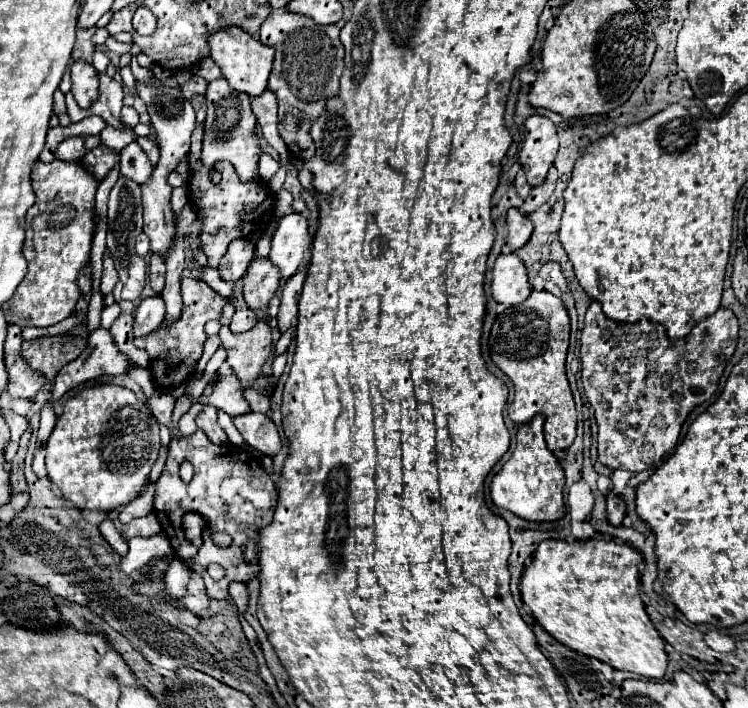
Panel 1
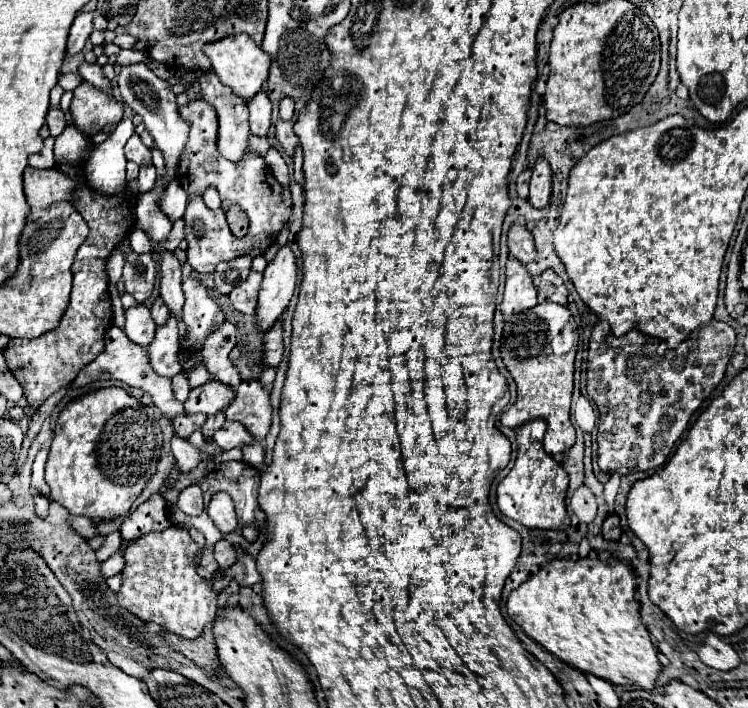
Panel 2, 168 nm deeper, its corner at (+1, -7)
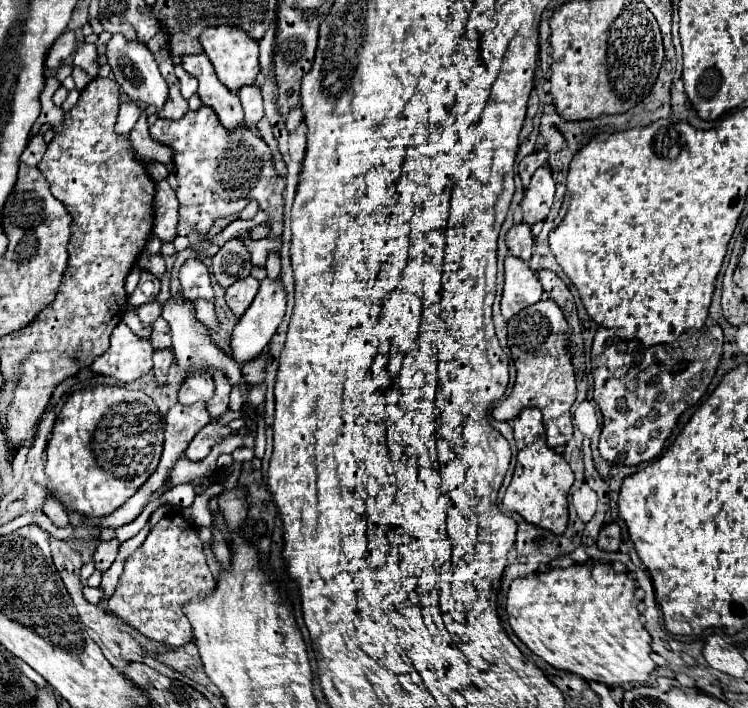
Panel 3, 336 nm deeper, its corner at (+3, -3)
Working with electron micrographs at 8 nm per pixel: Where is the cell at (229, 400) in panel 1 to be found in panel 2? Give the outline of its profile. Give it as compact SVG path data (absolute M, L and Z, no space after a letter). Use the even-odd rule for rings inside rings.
M207 382L203 386L197 386L189 392L189 398L185 400L185 412L187 414L215 414L219 410L225 410L233 402L233 390L223 382Z

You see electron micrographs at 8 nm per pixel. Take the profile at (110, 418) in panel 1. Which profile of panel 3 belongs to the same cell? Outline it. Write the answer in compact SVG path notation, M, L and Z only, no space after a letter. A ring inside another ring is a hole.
M91 386L85 390L77 390L73 392L67 402L61 408L61 414L55 420L53 426L53 434L47 446L47 462L45 462L45 476L47 476L47 490L69 510L69 512L79 512L87 518L101 518L101 516L109 516L111 512L115 512L121 504L125 504L135 492L137 488L153 474L153 470L157 468L157 462L161 458L161 450L163 450L163 420L159 416L159 410L155 406L155 402L141 390L127 390L123 386Z

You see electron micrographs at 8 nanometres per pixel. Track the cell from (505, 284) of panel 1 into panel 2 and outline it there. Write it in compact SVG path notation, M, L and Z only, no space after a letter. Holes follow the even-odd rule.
M509 258L505 266L507 282L505 282L505 294L501 302L501 312L505 316L519 314L523 310L529 310L537 304L537 290L533 286L533 280L527 272L527 268L519 262Z

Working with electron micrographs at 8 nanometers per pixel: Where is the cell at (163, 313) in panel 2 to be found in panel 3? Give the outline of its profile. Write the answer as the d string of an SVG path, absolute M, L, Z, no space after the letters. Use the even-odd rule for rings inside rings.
M159 316L159 320L153 322L153 332L149 336L149 342L153 348L171 348L171 330L167 328L167 322Z

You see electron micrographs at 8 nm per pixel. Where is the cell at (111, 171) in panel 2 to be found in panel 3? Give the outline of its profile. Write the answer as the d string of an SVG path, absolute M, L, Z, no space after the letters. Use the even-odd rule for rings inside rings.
M121 102L119 106L119 118L117 118L117 124L115 124L115 132L117 134L129 134L133 124L137 122L139 118L139 106L135 102Z

